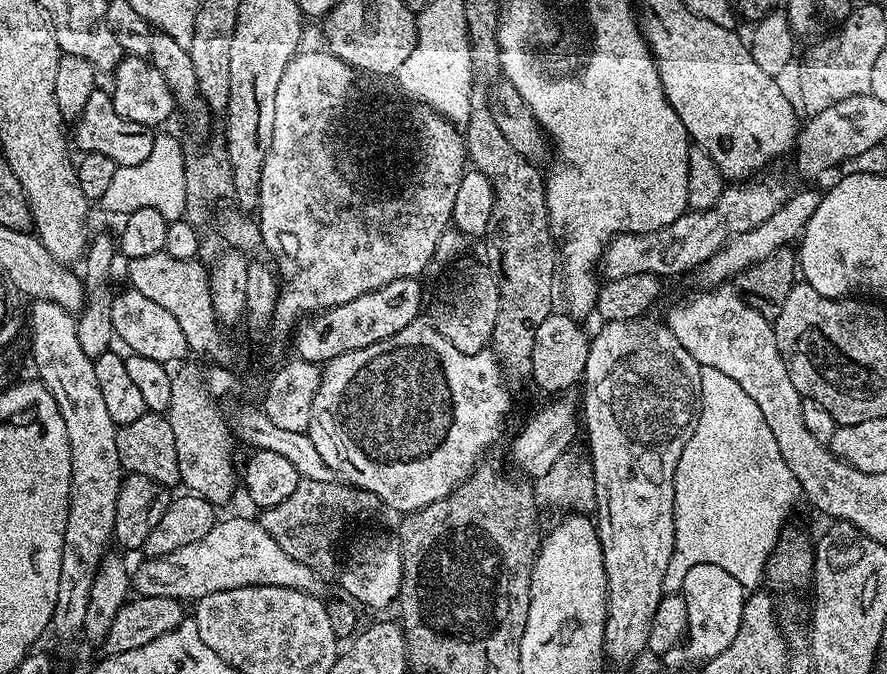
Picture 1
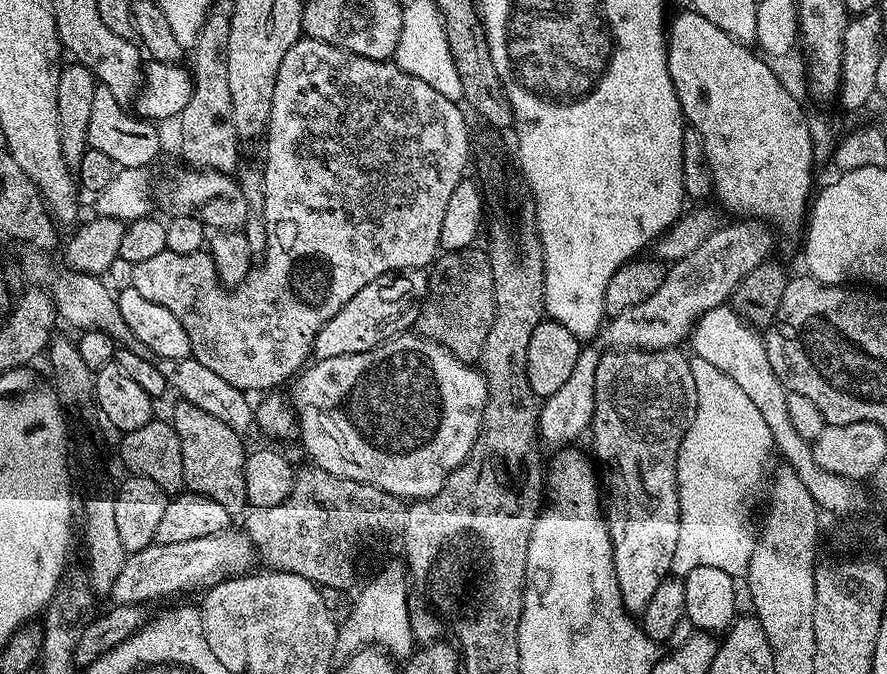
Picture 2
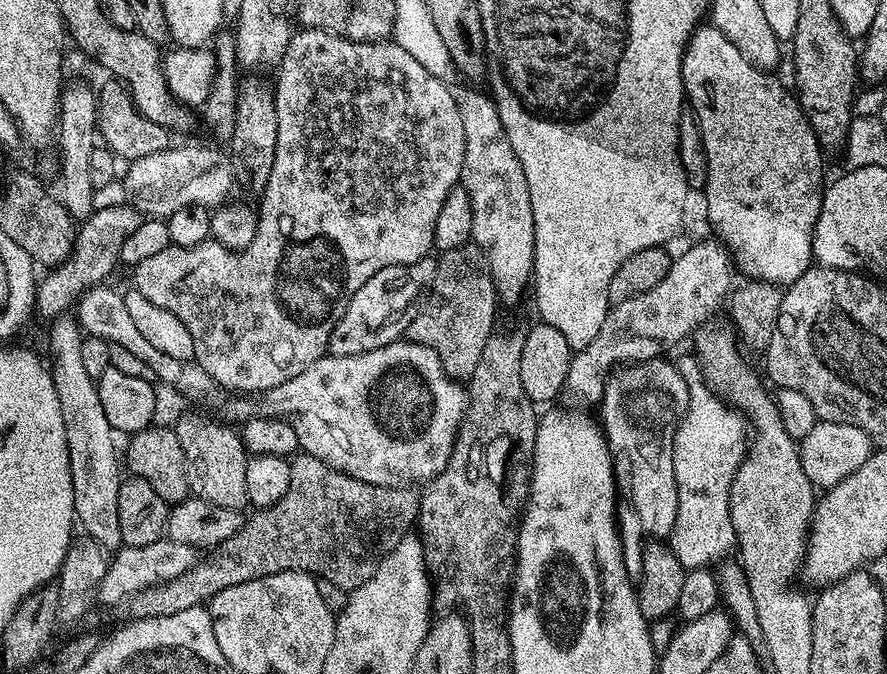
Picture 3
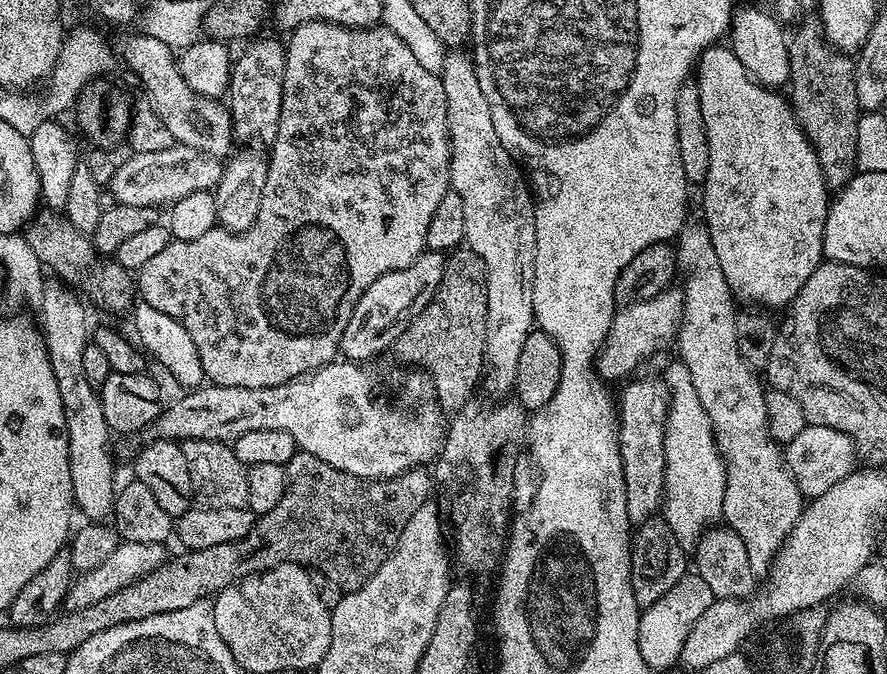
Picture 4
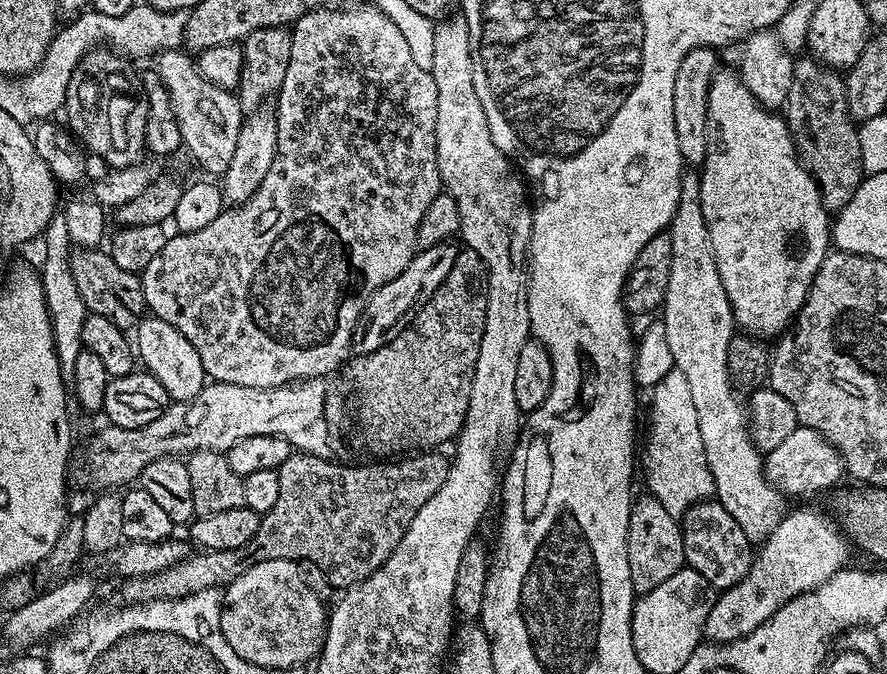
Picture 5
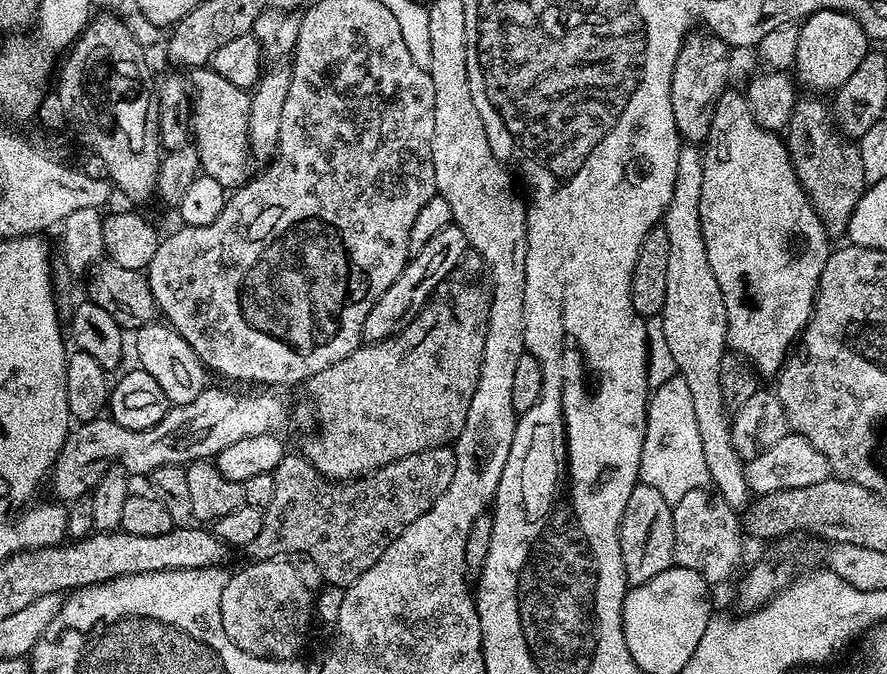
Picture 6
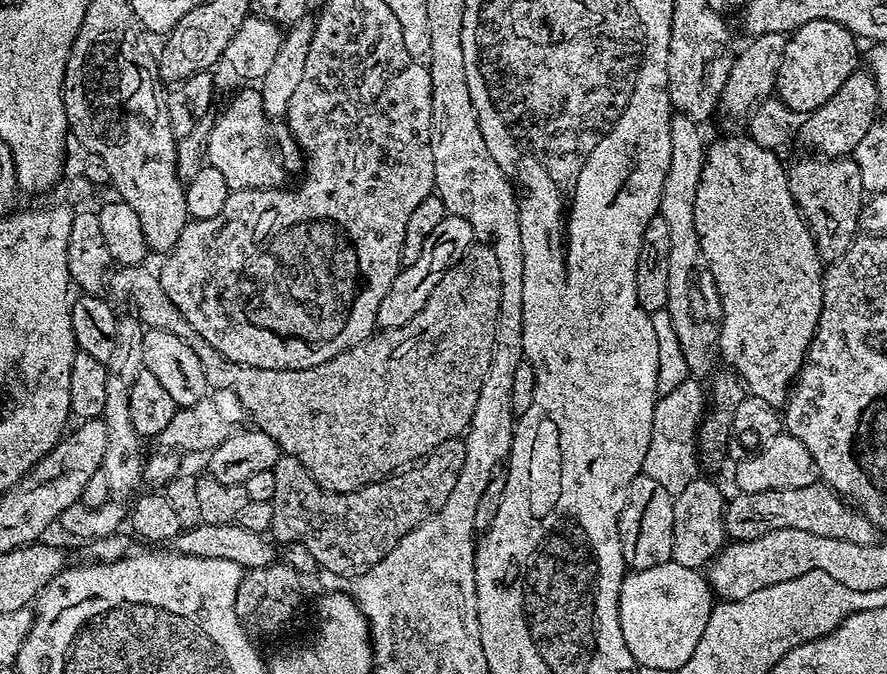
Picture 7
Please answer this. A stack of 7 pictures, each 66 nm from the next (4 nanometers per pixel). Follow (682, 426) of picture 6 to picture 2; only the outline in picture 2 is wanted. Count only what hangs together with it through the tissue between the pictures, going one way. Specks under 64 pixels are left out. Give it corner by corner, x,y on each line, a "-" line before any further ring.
702,359
692,362
690,374
694,374
698,406
682,438
676,463
680,503
678,546
672,559
676,574
687,574
698,566
733,567
731,554
720,553
720,544
728,548
732,540
753,539
754,520
752,524
748,517
748,503
763,484
765,487
768,459
774,456
770,426
766,426
758,406
742,394
742,386

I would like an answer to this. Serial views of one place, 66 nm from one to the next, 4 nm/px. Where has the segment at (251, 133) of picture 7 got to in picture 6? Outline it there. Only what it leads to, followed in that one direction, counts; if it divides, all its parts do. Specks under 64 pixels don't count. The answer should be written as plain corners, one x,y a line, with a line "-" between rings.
210,66
191,69
190,88
194,93
191,135
194,137
194,146
198,150
203,175
218,178
218,182
222,182
226,190
235,190
250,176
250,171
248,172
248,158
250,159
248,123
250,122
252,97
245,89
234,86
234,82
226,82
226,78
222,78
222,74
218,74

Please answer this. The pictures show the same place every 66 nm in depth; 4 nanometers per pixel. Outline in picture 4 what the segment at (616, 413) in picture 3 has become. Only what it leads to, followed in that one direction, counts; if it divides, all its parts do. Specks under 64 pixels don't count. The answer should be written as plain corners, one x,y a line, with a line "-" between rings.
629,379
623,385
625,388
621,390
620,396
618,392
618,427
622,474
626,482
626,510
629,521
639,526
642,522
653,519
662,508
666,474
664,435
670,397
668,386
663,379
636,379

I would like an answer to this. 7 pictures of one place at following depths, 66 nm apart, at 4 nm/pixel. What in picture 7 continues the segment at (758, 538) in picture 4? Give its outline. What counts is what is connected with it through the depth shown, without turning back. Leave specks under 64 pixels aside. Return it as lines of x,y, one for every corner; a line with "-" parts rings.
679,114
673,115
670,122
670,170
666,170
658,213
670,233
670,294
667,310
673,319
686,366
696,378
707,377
713,371
712,363
718,360
717,325
713,321
711,324
708,320
699,320
692,309
692,275
696,267
702,264
698,230
694,226
694,198
698,194
706,155
706,139
700,133
700,128
697,121

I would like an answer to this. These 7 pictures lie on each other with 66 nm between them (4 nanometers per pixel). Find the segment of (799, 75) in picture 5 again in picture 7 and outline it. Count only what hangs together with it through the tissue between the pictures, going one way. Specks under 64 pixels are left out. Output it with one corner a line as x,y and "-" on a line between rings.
808,154
805,160
788,168
788,189
796,199
804,221
808,223
821,261
831,262
842,258
861,231
866,203
861,171
855,161
852,158
821,158

